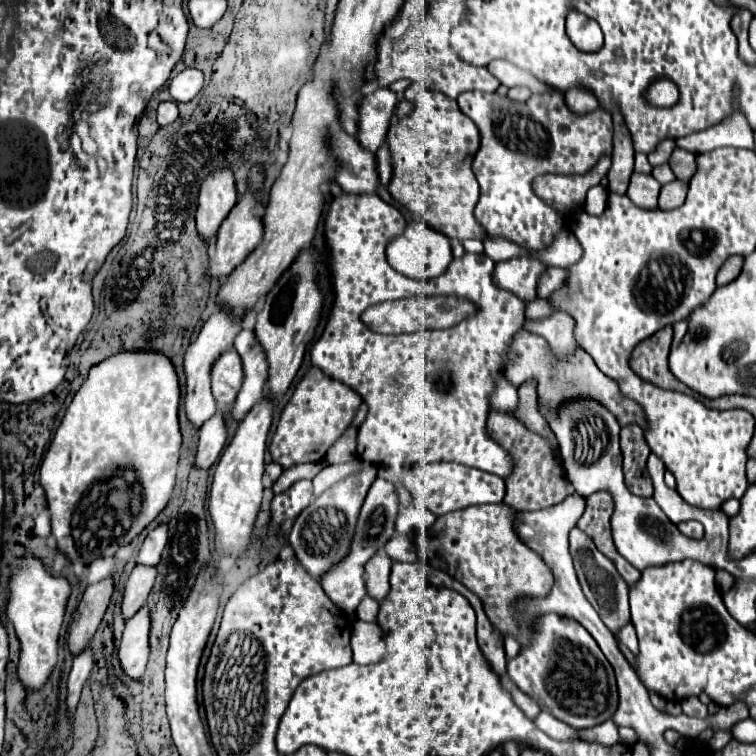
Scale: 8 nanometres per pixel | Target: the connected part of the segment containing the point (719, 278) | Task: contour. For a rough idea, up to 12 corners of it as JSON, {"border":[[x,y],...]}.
{"border":[[732,256],[720,266],[716,284],[732,282],[742,270],[742,256]]}

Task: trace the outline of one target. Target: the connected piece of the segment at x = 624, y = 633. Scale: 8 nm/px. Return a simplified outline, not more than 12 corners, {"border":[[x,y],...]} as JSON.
{"border":[[632,624],[620,630],[620,640],[638,654],[638,638]]}

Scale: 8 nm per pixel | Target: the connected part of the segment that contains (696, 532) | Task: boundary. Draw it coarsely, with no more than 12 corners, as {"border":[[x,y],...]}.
{"border":[[682,522],[682,534],[688,538],[704,536],[704,528],[700,522]]}

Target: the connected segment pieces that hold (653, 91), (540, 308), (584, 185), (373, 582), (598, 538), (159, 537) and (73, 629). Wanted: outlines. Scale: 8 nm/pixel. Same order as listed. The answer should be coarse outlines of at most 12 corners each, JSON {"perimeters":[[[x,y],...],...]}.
{"perimeters":[[[656,80],[646,90],[652,106],[674,106],[678,88],[674,82]],[[548,300],[526,302],[526,318],[538,320],[554,312]],[[604,154],[582,176],[544,174],[532,190],[558,212],[582,208],[590,186],[610,170]],[[382,552],[366,564],[366,588],[386,598],[392,560]],[[596,492],[576,526],[616,564],[626,584],[640,572],[614,548],[612,497]],[[168,526],[146,536],[136,562],[156,566],[164,550]],[[110,578],[86,588],[68,632],[78,656],[90,644],[108,608]]]}

